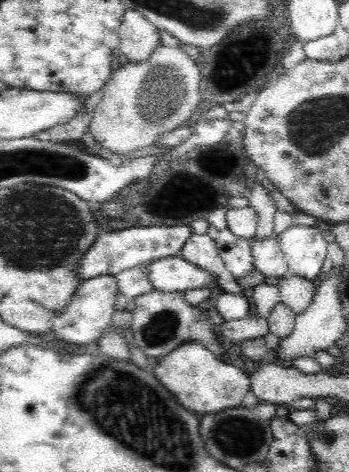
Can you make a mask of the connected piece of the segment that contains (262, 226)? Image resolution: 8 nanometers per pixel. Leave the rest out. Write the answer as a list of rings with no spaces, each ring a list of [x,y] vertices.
[[[255,180],[252,186],[253,188],[247,193],[247,199],[258,216],[255,237],[261,239],[271,237],[275,233],[273,230],[273,220],[275,220],[277,206],[271,195],[269,195],[269,191],[261,182]]]

